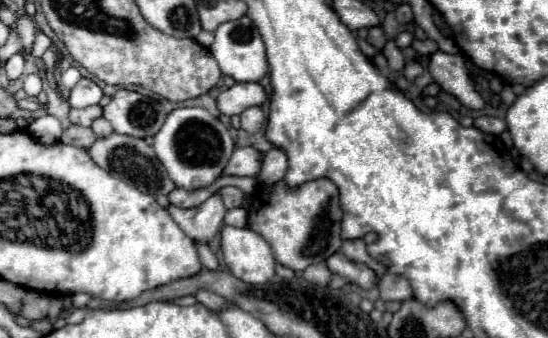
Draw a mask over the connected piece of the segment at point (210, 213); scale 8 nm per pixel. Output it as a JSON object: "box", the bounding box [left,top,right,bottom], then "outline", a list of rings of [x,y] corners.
{"box":[167,192,227,242],"outline":[[[215,192],[195,208],[183,210],[177,206],[169,206],[167,212],[189,238],[193,238],[195,242],[209,242],[221,230],[227,208],[223,206],[221,196]]]}

